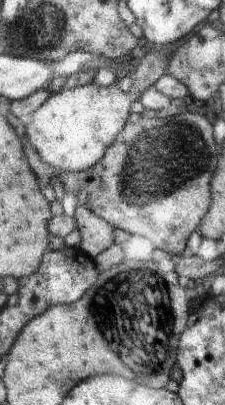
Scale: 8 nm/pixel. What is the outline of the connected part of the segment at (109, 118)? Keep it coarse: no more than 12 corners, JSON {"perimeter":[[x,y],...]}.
{"perimeter":[[178,46],[140,56],[128,92],[93,82],[51,93],[29,144],[63,173],[95,166],[131,104]]}

